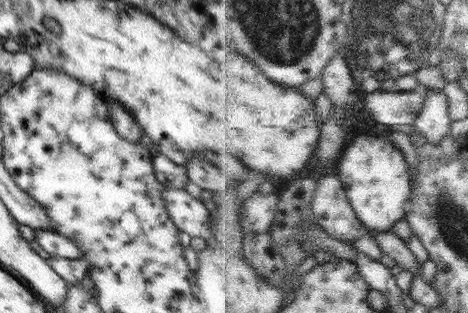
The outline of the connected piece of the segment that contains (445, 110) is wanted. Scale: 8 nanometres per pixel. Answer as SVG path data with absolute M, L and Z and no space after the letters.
M428 86L428 98L417 120L416 127L432 143L440 143L452 131L451 102L443 86Z

